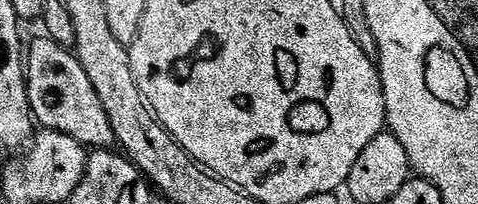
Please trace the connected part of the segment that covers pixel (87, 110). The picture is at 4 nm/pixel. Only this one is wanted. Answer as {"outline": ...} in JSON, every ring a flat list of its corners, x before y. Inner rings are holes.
{"outline":[[46,35,40,37,30,45,28,42,25,63,25,86,34,122,42,130,71,135,71,139,90,150,112,150,117,140,115,131,111,131,111,119,107,119,107,111,103,111,103,103,99,103,99,95,91,87,91,79,87,79,87,71,83,71,76,52]]}

